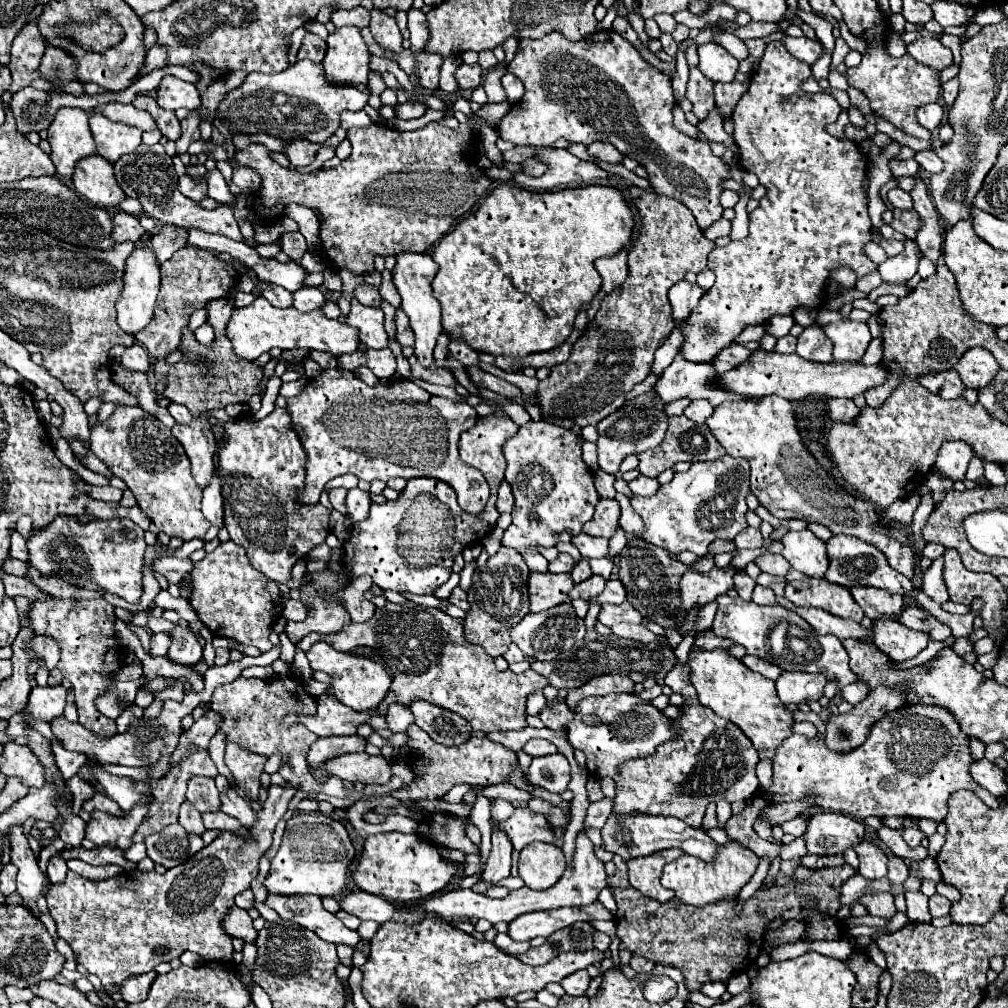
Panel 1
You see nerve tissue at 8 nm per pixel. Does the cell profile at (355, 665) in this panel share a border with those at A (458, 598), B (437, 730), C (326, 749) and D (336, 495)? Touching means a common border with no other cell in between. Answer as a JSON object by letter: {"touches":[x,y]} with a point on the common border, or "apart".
{"A":"apart","B":"apart","C":"apart","D":"apart"}

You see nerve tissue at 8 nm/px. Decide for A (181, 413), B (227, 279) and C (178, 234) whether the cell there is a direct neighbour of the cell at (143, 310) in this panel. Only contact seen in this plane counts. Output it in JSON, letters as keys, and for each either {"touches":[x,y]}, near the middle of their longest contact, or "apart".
{"A":"apart","B":{"touches":[154,303]},"C":{"touches":[152,251]}}

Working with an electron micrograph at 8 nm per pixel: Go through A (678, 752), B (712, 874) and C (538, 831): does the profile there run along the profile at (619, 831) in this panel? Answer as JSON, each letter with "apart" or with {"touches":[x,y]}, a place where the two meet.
{"A":{"touches":[657,815]},"B":{"touches":[700,858]},"C":"apart"}

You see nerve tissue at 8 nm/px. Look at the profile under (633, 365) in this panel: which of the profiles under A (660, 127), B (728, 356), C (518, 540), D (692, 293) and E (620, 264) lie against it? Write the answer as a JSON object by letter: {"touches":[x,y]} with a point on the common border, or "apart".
{"A":{"touches":[684,205]},"B":"apart","C":{"touches":[556,425]},"D":{"touches":[669,301]},"E":{"touches":[626,276]}}

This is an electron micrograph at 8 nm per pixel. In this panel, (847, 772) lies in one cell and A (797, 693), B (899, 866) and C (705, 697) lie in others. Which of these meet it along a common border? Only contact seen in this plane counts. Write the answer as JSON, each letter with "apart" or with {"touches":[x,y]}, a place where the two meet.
{"A":"apart","B":"apart","C":{"touches":[779,745]}}

